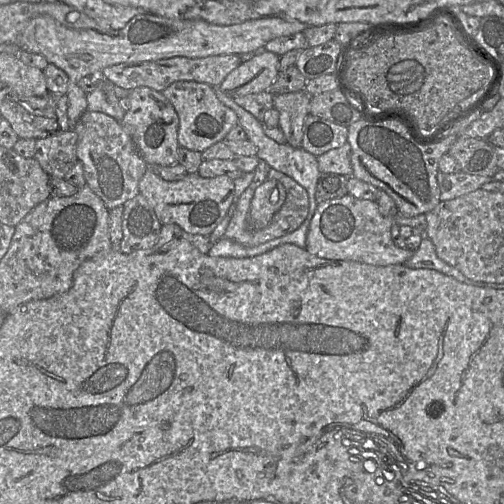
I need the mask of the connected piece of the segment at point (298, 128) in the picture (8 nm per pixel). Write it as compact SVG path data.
M304 90L273 96L273 108L279 114L278 127L284 133L286 143L294 148L302 145L304 120L309 114L310 98Z

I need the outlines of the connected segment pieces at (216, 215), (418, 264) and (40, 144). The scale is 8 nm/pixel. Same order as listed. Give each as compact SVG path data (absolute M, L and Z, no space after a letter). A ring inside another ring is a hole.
M147 168L139 181L141 194L154 210L161 224L176 224L191 234L210 235L221 220L234 207L234 184L227 176L202 177L187 174L185 177L166 181Z
M423 236L418 249L414 251L412 257L410 257L406 262L404 262L403 265L411 269L436 270L447 276L455 278L461 283L488 289L488 286L473 285L473 283L476 283L475 280L471 280L465 277L459 270L441 260L437 256L433 242L425 236Z
M69 129L60 134L36 139L34 157L50 177L64 178L78 161L77 134Z

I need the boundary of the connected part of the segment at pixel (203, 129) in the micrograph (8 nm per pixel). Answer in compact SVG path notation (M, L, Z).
M176 81L162 91L173 105L178 119L178 145L189 150L202 152L223 140L227 133L238 124L236 113L225 106L217 97L215 88L196 81Z

